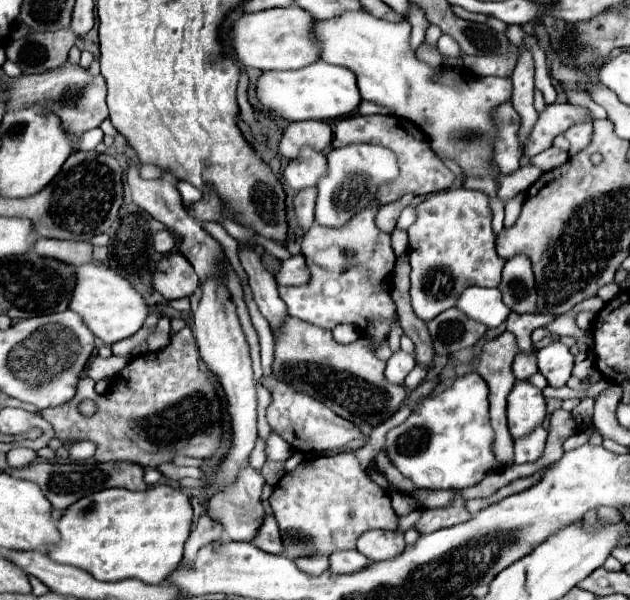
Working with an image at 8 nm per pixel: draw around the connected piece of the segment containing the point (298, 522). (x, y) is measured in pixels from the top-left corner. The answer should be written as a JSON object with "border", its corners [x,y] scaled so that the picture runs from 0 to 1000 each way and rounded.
{"border":[[[537,755],[527,762],[498,762],[479,768],[467,785],[454,788],[441,805],[429,828],[429,845],[444,878],[451,922],[457,932],[473,932],[479,925],[527,925],[533,918],[565,915],[565,902],[575,888],[603,878],[632,878],[632,862],[619,842],[616,822],[600,812],[584,788],[571,778],[562,758]]]}

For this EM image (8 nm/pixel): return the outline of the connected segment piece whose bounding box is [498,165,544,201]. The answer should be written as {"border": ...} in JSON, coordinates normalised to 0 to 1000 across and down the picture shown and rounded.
{"border":[[[848,275],[829,278],[829,282],[822,282],[822,285],[813,288],[813,292],[797,292],[797,288],[794,288],[794,292],[790,292],[790,302],[794,302],[790,328],[794,328],[797,335],[813,332],[822,318],[838,315],[860,288],[863,288],[863,285],[854,282],[854,278],[848,278]]]}

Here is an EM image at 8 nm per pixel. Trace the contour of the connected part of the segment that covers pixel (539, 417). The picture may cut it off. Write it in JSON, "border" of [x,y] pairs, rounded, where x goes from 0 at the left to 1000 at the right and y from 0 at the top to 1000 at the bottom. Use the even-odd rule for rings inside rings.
{"border":[[[838,632],[819,635],[816,648],[806,658],[806,712],[810,712],[813,728],[822,732],[822,728],[841,722],[851,708],[857,708],[863,702],[863,695],[867,695],[867,668],[863,668],[860,648],[848,645]]]}

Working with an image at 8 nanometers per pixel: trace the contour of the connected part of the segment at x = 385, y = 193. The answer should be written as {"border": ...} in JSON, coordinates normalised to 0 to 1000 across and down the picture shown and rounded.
{"border":[[[584,192],[584,195],[549,195],[533,205],[533,222],[527,245],[546,245],[556,238],[590,238],[590,242],[606,242],[616,245],[629,255],[632,275],[635,275],[635,292],[624,303],[605,310],[595,325],[597,335],[606,342],[617,340],[635,332],[644,322],[657,325],[679,325],[689,318],[711,315],[721,302],[717,285],[689,258],[683,248],[676,228],[670,225],[667,212],[651,205],[648,198],[625,195],[625,192]]]}

